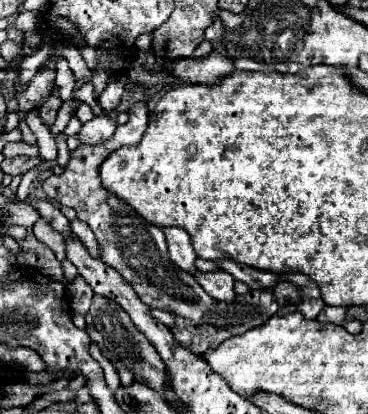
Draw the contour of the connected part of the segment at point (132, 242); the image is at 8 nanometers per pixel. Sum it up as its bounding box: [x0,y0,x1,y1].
[44,102,216,322]

